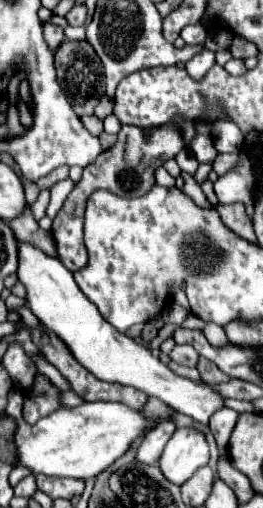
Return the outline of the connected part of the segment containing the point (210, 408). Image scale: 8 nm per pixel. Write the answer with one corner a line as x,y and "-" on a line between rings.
18,240
18,280
28,290
28,306
30,310
52,330
58,338
70,348
74,358
90,370
96,378
106,382
118,382
124,386
132,386
142,390
148,396
162,400
174,410
192,416
200,424
208,426
208,418
224,406
224,398
214,392
206,384
196,384
188,378
174,374
166,364
162,364
152,352
140,344
136,344
126,334
118,332
110,322
102,318
94,302
90,302
78,284
74,282
74,274
54,256
42,252
38,246
30,242

